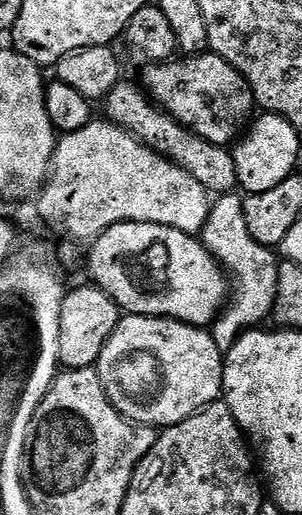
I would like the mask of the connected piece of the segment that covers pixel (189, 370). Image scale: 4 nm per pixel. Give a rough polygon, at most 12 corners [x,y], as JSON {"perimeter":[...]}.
{"perimeter":[[126,314],[95,370],[130,423],[222,398],[206,328]]}

